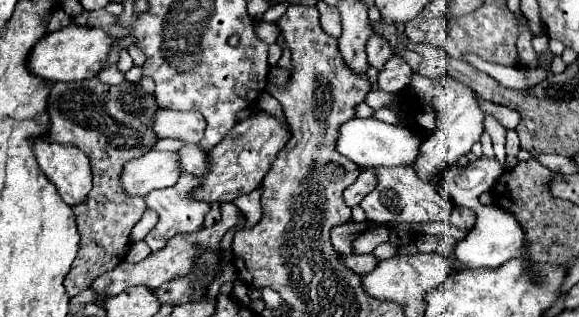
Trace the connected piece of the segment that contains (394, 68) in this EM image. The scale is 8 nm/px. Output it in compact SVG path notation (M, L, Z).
M393 55L387 61L385 69L381 69L377 73L377 89L389 91L389 93L397 93L399 89L405 89L409 85L411 75L413 75L413 69L409 69L405 59Z

